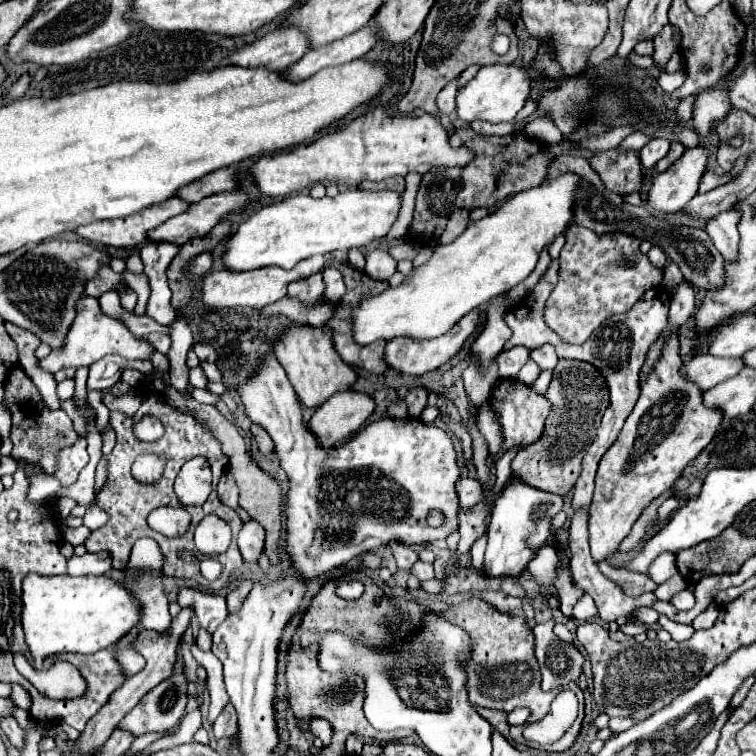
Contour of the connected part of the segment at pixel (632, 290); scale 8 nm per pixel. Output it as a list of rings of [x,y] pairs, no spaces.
[[[576,223],[568,227],[566,243],[560,251],[560,281],[546,301],[544,321],[564,343],[580,345],[602,325],[604,319],[626,313],[648,289],[662,283],[662,269],[652,267],[640,251],[640,243],[624,233],[596,237]]]

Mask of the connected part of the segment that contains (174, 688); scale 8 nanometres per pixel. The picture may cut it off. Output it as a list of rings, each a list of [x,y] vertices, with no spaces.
[[[172,675],[152,691],[148,691],[140,703],[122,717],[116,729],[128,731],[132,737],[146,733],[174,731],[186,713],[186,679],[184,675]]]

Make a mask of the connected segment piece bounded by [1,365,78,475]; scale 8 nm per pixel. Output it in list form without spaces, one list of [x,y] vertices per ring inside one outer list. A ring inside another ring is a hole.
[[[18,365],[10,369],[8,378],[4,383],[4,400],[1,403],[9,412],[12,417],[12,427],[10,439],[13,443],[11,456],[16,461],[28,461],[32,465],[38,465],[44,469],[44,473],[54,475],[58,469],[58,451],[62,451],[62,447],[74,445],[74,441],[78,439],[78,435],[74,431],[66,431],[64,439],[58,441],[56,437],[56,429],[64,423],[64,411],[52,411],[46,409],[42,403],[42,397],[36,389],[36,385],[32,383],[32,379],[24,373],[24,369]],[[58,423],[58,427],[56,427]],[[34,439],[38,439],[38,447],[42,449],[40,455],[36,455],[36,443],[32,443]]]

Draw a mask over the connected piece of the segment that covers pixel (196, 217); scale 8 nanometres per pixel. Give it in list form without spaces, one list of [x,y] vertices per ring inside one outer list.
[[[230,191],[206,197],[200,203],[192,203],[188,213],[180,213],[168,219],[164,225],[152,229],[148,233],[150,241],[172,241],[178,245],[188,243],[190,239],[204,237],[208,231],[218,225],[226,215],[242,209],[248,203],[246,191]]]

